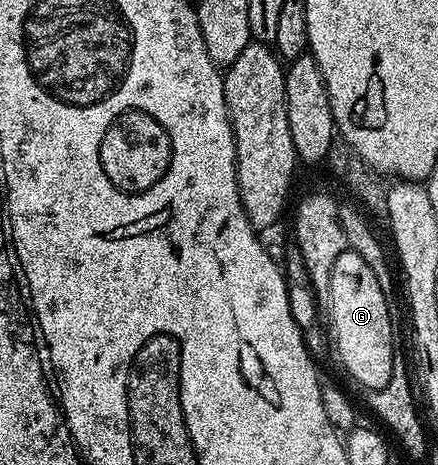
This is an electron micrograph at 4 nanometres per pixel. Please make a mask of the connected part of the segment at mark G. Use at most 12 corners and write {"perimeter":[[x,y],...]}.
{"perimeter":[[345,248],[331,330],[347,374],[389,384],[391,310],[380,275]]}

